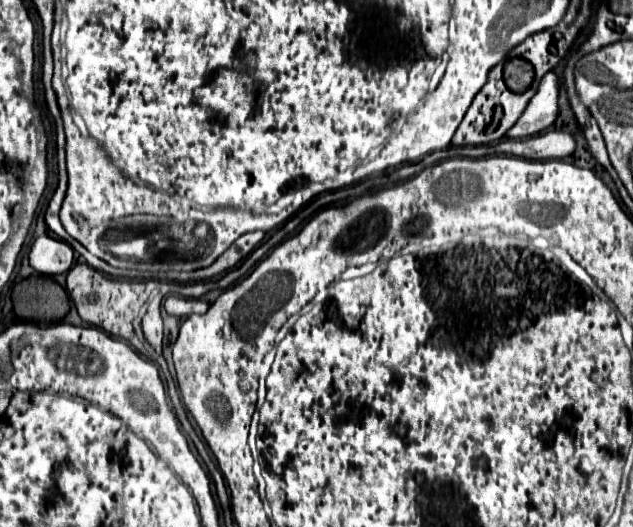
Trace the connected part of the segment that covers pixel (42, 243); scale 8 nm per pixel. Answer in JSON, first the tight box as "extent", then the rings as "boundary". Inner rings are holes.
{"extent":[28,234,74,276],"boundary":[[[44,234],[34,240],[28,260],[36,272],[56,276],[56,274],[70,270],[72,256],[74,256],[74,252],[64,240],[56,240],[56,238]]]}

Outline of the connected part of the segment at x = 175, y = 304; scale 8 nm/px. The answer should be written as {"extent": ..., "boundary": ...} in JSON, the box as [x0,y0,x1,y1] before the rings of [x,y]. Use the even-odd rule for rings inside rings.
{"extent":[164,296,208,316],"boundary":[[[168,296],[164,308],[168,314],[174,316],[190,316],[190,314],[204,314],[208,310],[208,302],[202,298],[184,298],[184,296]]]}

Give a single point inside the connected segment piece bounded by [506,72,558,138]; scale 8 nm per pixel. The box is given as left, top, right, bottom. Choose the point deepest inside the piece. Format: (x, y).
(542, 110)

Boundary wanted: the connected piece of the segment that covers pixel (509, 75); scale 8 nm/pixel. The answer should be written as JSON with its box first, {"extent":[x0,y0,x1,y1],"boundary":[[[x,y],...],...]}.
{"extent":[504,58,532,92],"boundary":[[[510,58],[504,64],[504,80],[508,88],[514,88],[514,92],[524,92],[532,82],[532,64],[524,58]]]}

